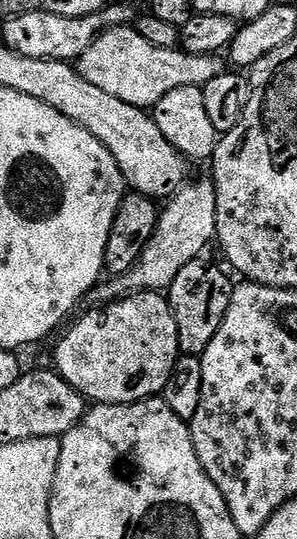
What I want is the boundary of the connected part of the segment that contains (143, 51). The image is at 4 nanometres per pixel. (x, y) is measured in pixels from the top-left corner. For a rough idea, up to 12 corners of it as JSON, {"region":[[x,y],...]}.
{"region":[[136,29],[105,31],[81,56],[90,85],[145,109],[225,74]]}

